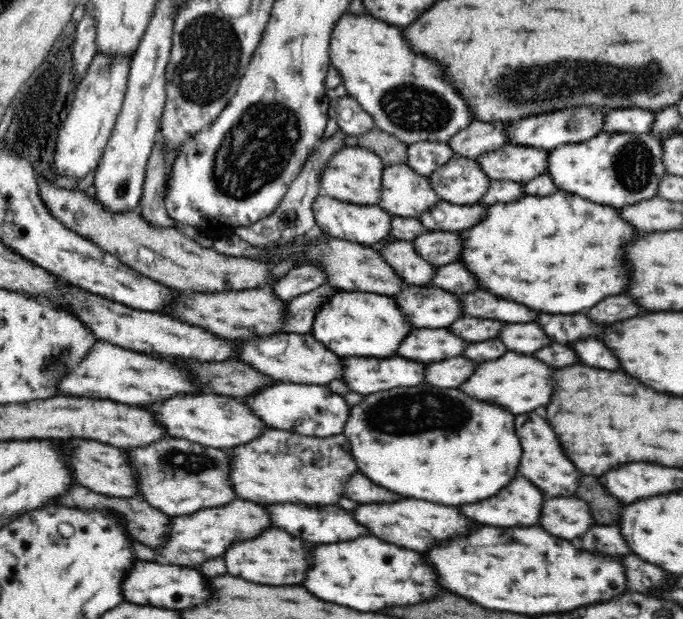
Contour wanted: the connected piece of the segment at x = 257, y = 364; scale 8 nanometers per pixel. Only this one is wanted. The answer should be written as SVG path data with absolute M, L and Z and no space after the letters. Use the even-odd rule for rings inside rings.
M312 332L310 334L274 334L268 338L254 338L250 342L240 340L238 342L242 346L240 350L240 358L244 364L256 368L258 372L280 380L284 384L316 384L316 386L332 386L332 382L344 378L346 374L346 366L344 366L344 358L334 354L332 350L328 350L322 342L318 342Z

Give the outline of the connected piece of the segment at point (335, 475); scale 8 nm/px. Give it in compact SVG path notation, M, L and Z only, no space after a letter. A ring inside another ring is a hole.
M268 428L260 440L228 452L234 456L234 470L230 476L234 492L240 500L260 506L338 506L348 498L346 488L350 480L360 474L350 440L344 434L332 438L308 438Z

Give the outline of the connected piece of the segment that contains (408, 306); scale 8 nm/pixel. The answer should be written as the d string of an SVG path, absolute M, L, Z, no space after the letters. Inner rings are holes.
M408 286L394 300L414 328L450 328L456 320L468 316L464 314L460 294L452 294L440 286Z

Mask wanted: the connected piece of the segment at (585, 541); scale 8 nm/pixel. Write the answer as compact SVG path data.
M592 526L590 532L584 534L584 538L582 538L582 536L578 536L578 538L580 538L580 540L574 540L574 542L580 542L580 546L582 546L582 548L588 548L588 550L596 550L596 552L612 554L612 556L634 554L632 546L628 546L628 542L626 542L626 538L622 536L622 532L620 532L618 526Z

